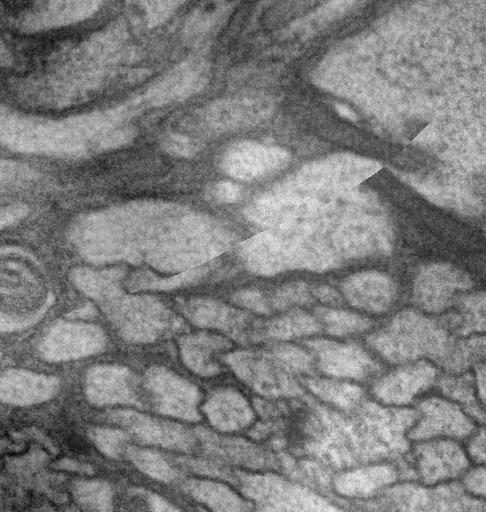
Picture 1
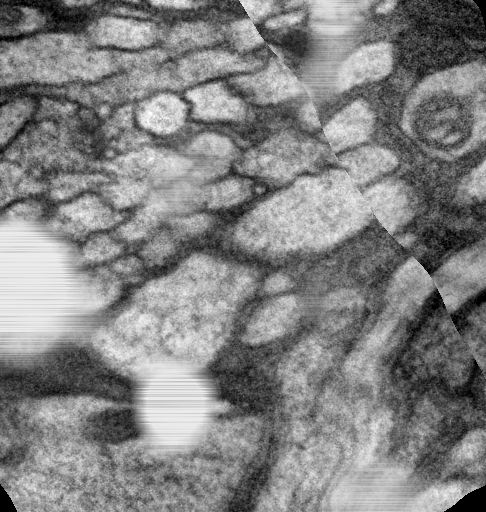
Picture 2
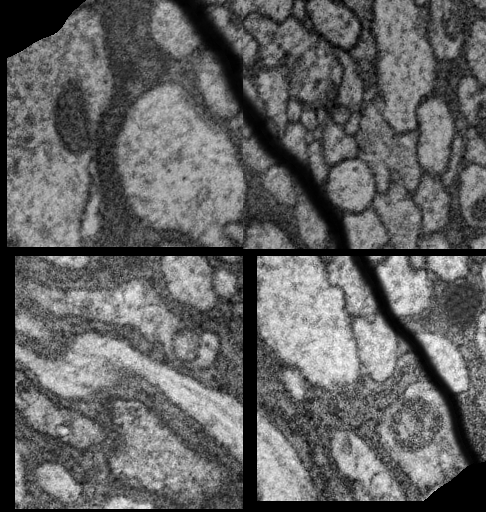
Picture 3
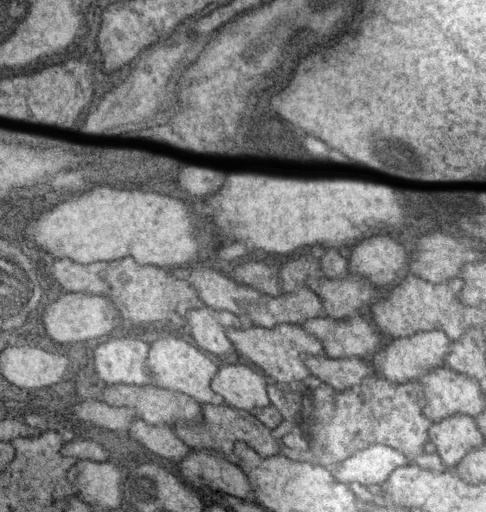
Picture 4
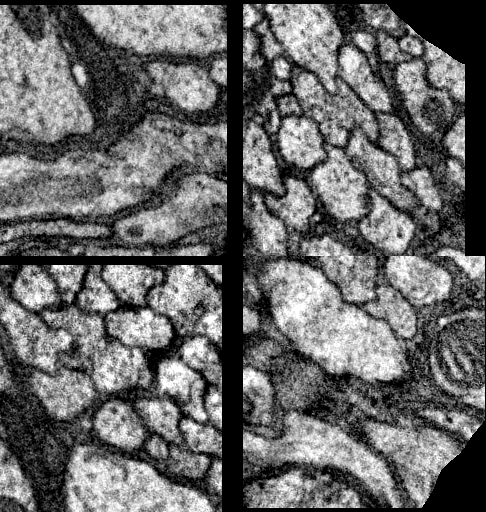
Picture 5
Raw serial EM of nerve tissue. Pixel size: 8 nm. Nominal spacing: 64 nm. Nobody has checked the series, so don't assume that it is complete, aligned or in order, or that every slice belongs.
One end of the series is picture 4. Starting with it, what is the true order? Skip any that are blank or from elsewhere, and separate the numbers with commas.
4, 5, 1, 2, 3

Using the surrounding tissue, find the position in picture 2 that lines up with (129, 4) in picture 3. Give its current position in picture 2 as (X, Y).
(1, 377)

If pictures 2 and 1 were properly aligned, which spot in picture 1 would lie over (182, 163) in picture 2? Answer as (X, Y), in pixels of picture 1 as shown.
(236, 361)

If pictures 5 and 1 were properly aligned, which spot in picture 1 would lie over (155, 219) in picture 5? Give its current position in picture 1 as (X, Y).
(197, 29)

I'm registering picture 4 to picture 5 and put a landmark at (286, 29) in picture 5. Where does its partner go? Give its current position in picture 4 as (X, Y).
(315, 481)

